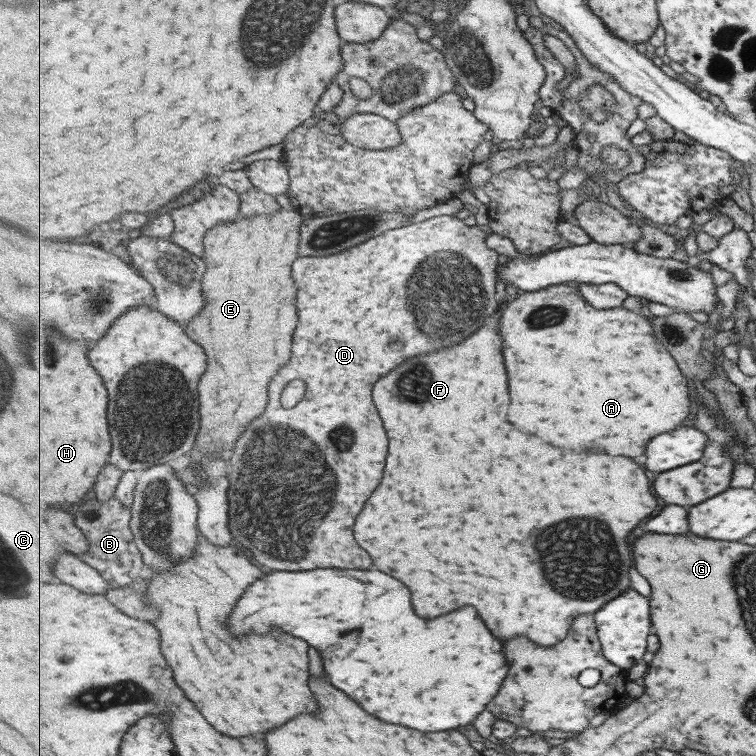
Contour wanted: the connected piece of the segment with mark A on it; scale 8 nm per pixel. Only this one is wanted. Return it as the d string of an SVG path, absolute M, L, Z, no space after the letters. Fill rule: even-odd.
M557 284L537 292L524 292L521 296L511 300L511 306L505 310L503 318L501 318L501 336L503 336L503 344L505 344L505 366L509 368L509 392L513 396L513 404L509 410L509 420L513 420L513 424L525 432L525 434L533 434L543 438L545 442L557 446L557 448L573 448L577 452L583 452L587 448L595 448L601 454L611 454L611 456L641 456L647 450L647 444L665 432L675 430L675 426L681 426L683 420L689 418L691 414L691 394L689 394L689 382L687 378L681 374L675 358L671 356L671 352L659 342L659 338L655 336L655 330L651 326L651 322L642 316L641 313L633 312L628 308L609 308L609 310L599 310L595 308L580 291L579 288L567 286L566 284ZM535 318L543 320L543 326L537 326Z

